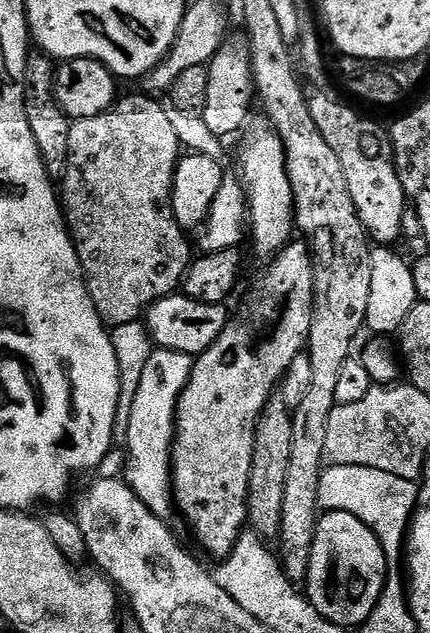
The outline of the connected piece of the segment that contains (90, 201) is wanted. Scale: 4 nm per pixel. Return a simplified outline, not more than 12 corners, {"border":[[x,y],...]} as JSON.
{"border":[[153,95],[71,124],[65,228],[106,327],[193,260]]}

